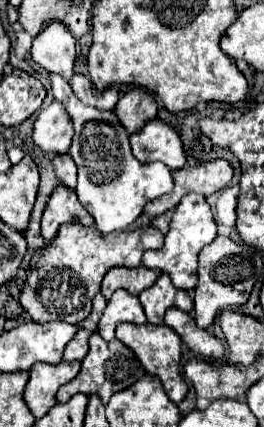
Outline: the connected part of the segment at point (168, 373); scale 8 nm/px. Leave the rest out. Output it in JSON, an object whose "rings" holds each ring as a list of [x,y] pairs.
{"rings":[[[121,323],[117,325],[117,335],[115,339],[119,341],[125,341],[125,345],[137,355],[137,359],[141,361],[143,369],[153,375],[153,377],[159,377],[161,383],[163,383],[163,389],[167,393],[167,397],[173,401],[173,403],[181,403],[183,397],[187,395],[189,387],[183,379],[183,371],[181,371],[181,339],[179,335],[169,329],[167,325],[129,325],[129,323]]]}

